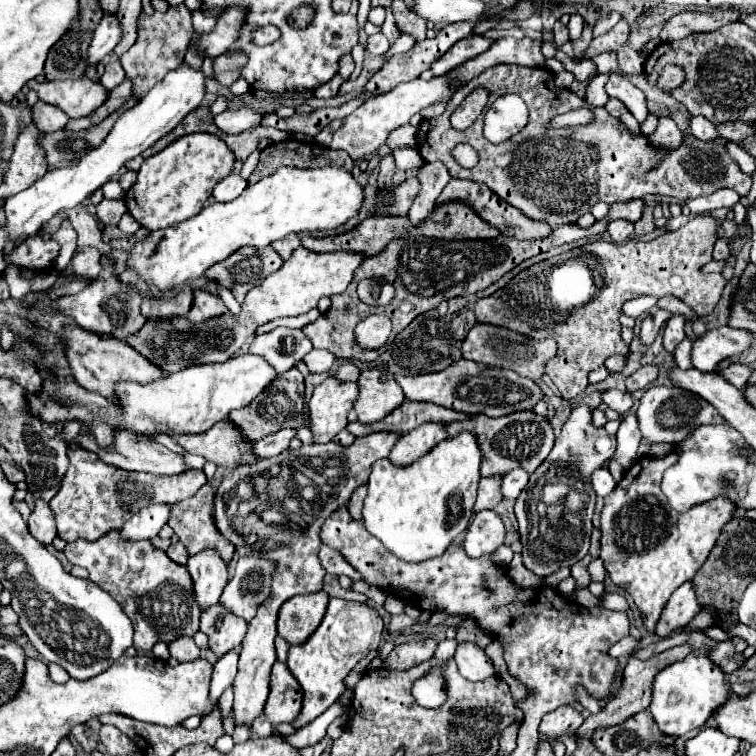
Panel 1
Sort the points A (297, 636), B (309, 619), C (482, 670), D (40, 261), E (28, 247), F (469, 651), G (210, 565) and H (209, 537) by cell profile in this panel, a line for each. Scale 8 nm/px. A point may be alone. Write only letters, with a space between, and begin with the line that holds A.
A B
C F
D E
G
H

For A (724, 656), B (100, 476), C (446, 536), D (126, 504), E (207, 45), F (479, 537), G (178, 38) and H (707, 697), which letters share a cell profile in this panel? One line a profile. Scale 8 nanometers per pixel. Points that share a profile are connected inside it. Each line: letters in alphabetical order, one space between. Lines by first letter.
A
B D
C
E
F
G
H

